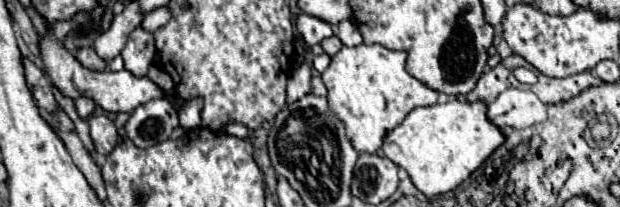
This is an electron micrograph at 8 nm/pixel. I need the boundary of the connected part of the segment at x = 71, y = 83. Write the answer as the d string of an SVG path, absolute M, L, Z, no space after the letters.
M76 17L76 21L58 21L46 29L46 35L40 37L40 61L44 65L46 77L52 81L52 85L66 97L78 99L78 97L88 97L92 99L98 107L110 113L132 113L132 109L144 105L144 101L150 101L152 97L166 97L162 89L158 89L148 77L134 77L130 71L122 69L118 73L114 71L90 71L86 69L66 47L64 47L64 37L70 35L76 27L82 29L84 17Z

